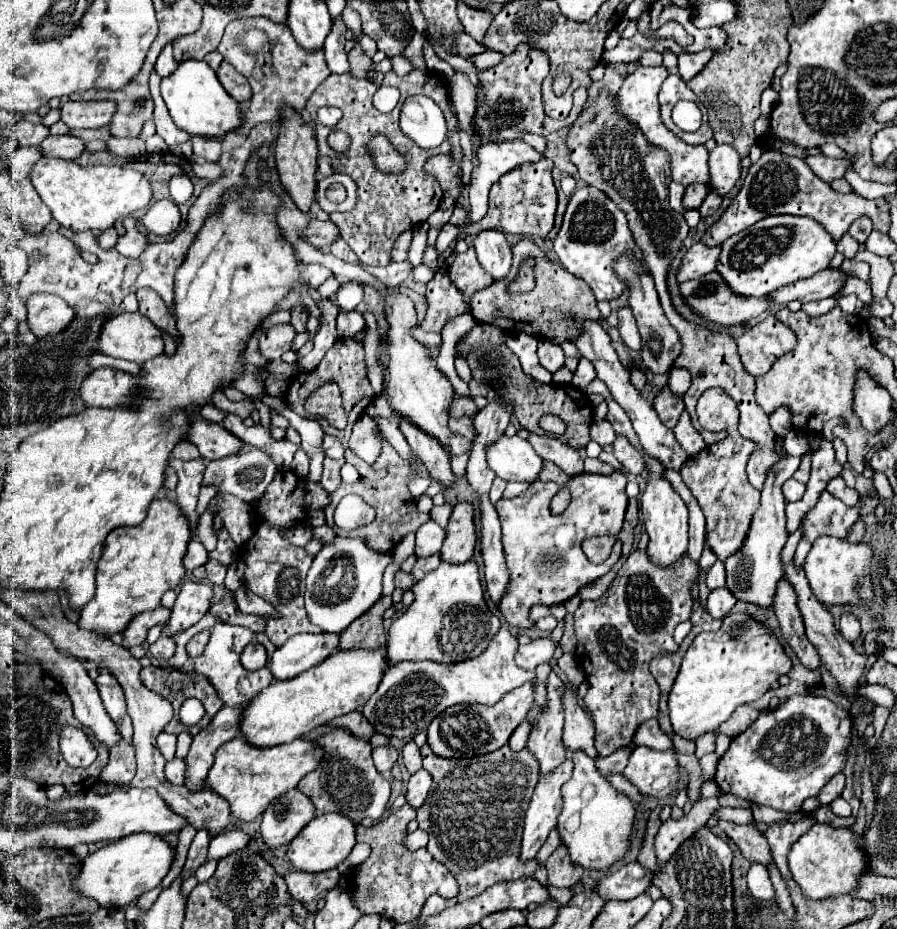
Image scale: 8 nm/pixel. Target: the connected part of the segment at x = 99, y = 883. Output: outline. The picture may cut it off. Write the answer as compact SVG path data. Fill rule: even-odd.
M148 832L130 834L130 836L126 836L126 838L122 838L122 840L114 842L114 844L108 844L108 846L96 850L94 854L88 854L88 858L82 860L78 876L74 878L74 890L80 892L86 898L94 898L102 908L108 908L108 910L126 908L142 892L148 892L148 890L156 888L162 882L162 878L168 874L168 870L170 870L170 866L174 862L174 856L176 856L176 850L170 848L160 836L150 836Z

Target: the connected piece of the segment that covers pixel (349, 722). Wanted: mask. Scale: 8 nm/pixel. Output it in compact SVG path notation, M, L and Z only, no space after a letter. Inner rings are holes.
M358 710L350 712L350 714L346 714L346 716L335 718L326 724L335 727L348 728L348 730L354 732L356 736L362 736L364 740L368 740L370 734L374 732L374 728L368 724L368 720L366 720L366 718L362 716L362 712L358 712Z

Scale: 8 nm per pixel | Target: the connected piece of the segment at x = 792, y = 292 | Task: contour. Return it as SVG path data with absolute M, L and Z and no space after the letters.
M826 268L818 272L818 276L812 276L810 280L798 280L786 288L774 290L766 298L772 306L786 306L792 300L800 300L802 304L812 300L822 300L834 296L846 278L848 276L842 270Z

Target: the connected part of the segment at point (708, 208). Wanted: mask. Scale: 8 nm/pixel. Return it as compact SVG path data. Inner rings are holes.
M710 192L708 196L706 196L706 200L704 200L704 204L702 204L702 208L700 208L700 214L702 214L702 218L708 218L708 216L712 216L718 208L720 208L720 204L722 204L722 196L718 194L718 192Z

